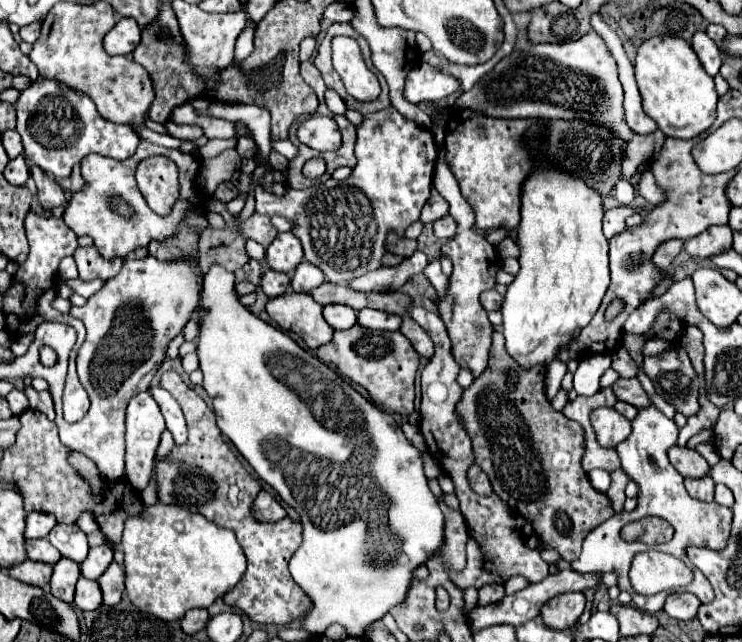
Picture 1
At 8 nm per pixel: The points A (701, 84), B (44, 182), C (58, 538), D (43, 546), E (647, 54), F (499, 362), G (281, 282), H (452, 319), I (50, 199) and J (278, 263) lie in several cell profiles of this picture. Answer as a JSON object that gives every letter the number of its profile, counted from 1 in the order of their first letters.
{"A":1,"B":2,"C":3,"D":4,"E":1,"F":5,"G":6,"H":7,"I":2,"J":8}

